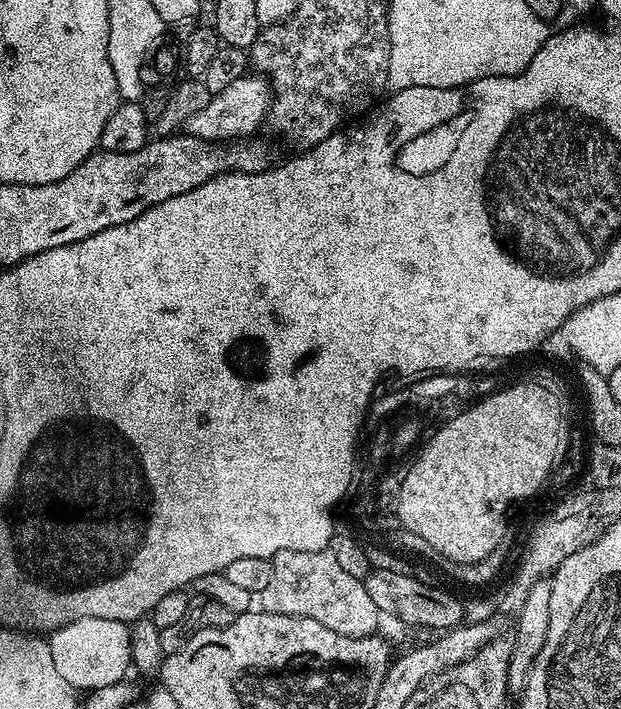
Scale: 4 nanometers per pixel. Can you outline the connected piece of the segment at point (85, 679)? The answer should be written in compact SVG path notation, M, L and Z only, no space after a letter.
M82 618L53 629L48 641L54 668L72 688L89 692L125 679L132 666L132 635L129 625L116 619Z

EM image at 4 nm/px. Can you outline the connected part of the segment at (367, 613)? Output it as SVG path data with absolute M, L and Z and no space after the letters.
M282 550L270 559L270 582L266 590L258 594L258 604L263 611L314 618L314 622L322 622L322 626L350 638L371 636L379 629L376 627L382 621L382 614L370 594L366 594L364 581L346 574L332 551Z

